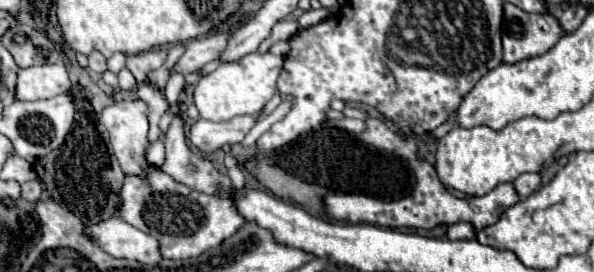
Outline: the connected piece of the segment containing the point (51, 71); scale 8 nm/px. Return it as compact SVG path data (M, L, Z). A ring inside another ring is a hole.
M62 62L30 66L18 72L16 98L18 100L46 100L70 92L72 82Z

